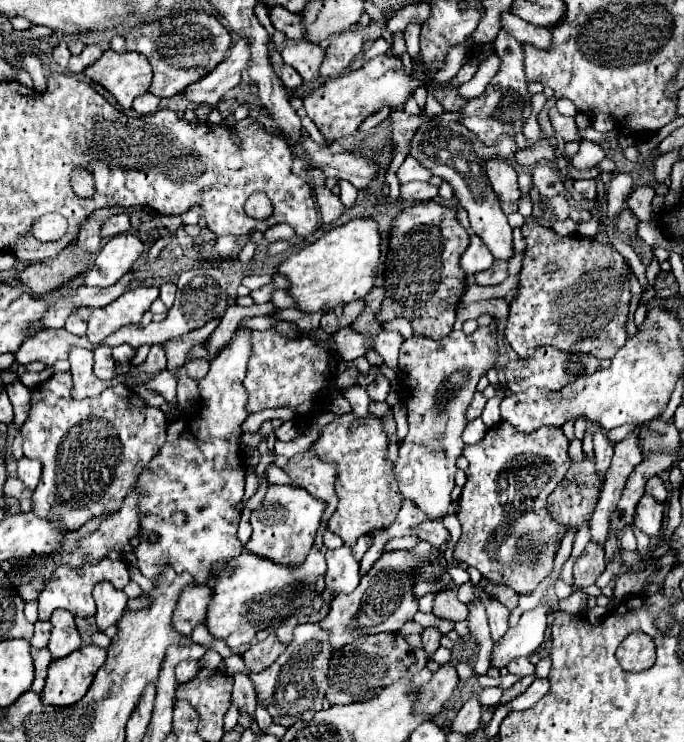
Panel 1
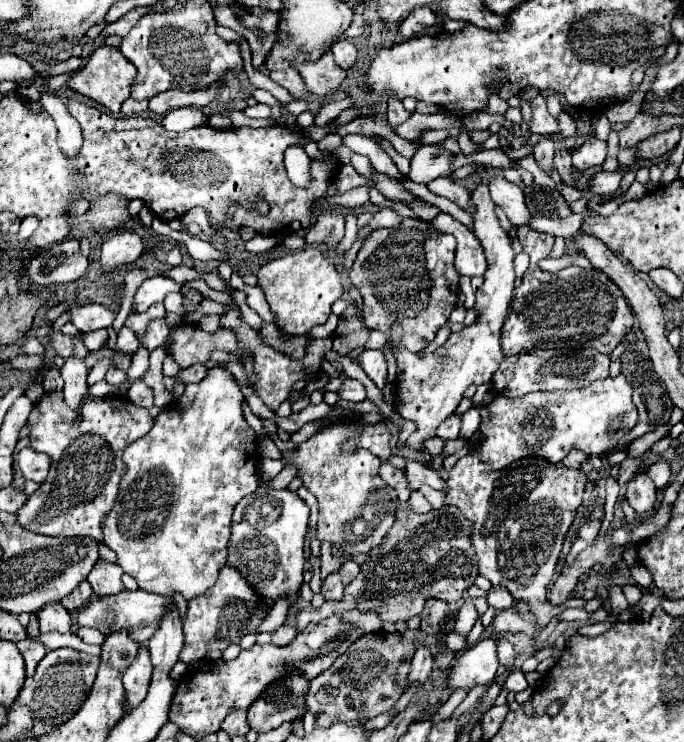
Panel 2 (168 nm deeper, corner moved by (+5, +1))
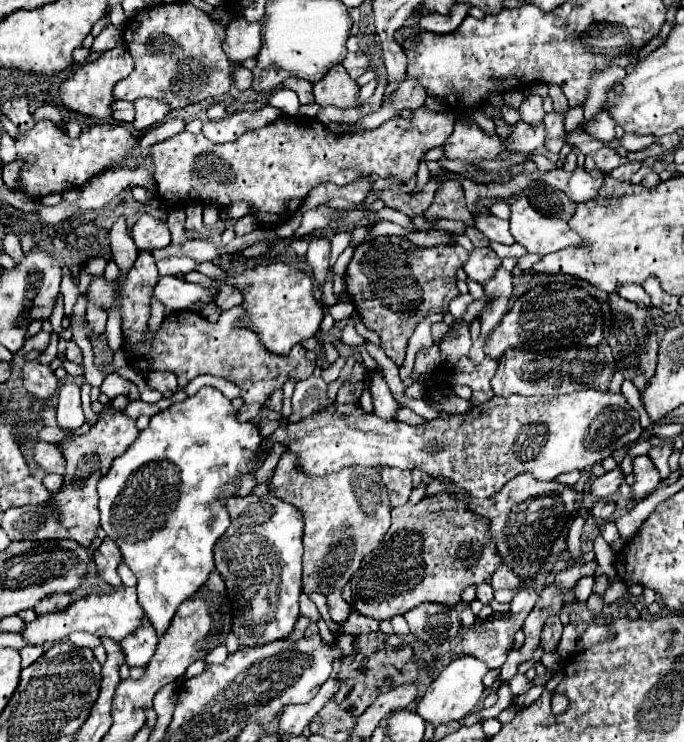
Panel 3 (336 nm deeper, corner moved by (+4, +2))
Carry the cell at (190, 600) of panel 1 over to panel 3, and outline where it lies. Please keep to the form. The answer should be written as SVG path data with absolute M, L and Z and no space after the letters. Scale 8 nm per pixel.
M120 588L112 594L104 596L86 596L76 602L72 602L62 614L46 614L38 616L32 624L26 624L24 636L30 640L30 644L42 646L42 644L54 644L60 640L66 640L72 632L90 632L100 638L112 638L116 642L124 640L128 634L132 634L140 624L146 612L138 604L136 598L136 588Z

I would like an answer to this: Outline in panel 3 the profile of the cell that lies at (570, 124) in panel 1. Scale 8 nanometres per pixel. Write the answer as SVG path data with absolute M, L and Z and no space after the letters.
M526 96L526 100L520 106L520 116L530 126L542 124L542 120L546 116L546 112L542 108L542 98L540 96Z

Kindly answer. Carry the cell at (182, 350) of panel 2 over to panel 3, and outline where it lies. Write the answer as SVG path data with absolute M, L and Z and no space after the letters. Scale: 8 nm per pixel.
M140 252L136 264L128 272L122 284L106 282L102 276L94 278L88 288L88 300L100 304L104 310L110 308L114 298L122 306L122 332L126 334L126 358L134 370L152 372L152 370L172 370L178 376L178 386L184 388L198 374L214 374L232 380L242 388L242 400L246 404L264 402L276 388L294 376L296 380L306 380L316 364L304 356L304 348L296 344L288 356L278 356L266 350L256 332L246 326L238 326L238 320L246 314L246 308L234 306L220 314L218 322L208 322L206 318L190 312L176 310L168 318L164 318L160 330L150 336L146 332L146 324L150 318L150 290L158 280L158 270L150 252Z

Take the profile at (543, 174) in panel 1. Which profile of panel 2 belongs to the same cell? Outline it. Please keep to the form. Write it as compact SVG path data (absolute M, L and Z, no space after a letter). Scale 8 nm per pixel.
M541 137L541 141L535 145L533 157L543 171L549 171L553 167L553 151L555 151L555 143L549 137Z

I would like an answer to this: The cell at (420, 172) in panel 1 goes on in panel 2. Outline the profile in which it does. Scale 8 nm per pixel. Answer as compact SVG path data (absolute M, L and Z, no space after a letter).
M423 145L417 149L411 161L411 173L407 175L415 183L429 183L437 177L451 177L453 153L445 153L439 145Z

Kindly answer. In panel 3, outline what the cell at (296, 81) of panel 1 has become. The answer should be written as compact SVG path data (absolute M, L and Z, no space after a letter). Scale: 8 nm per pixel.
M286 78L286 80L282 82L282 86L288 88L288 90L294 90L294 92L298 94L298 98L300 98L300 104L310 104L310 102L314 102L312 82L302 80L302 78Z

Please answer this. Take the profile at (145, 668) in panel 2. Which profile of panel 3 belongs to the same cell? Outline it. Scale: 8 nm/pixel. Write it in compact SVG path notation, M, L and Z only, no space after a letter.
M146 620L146 626L138 630L138 634L130 634L130 638L124 638L120 642L122 650L126 650L126 664L130 668L134 666L146 668L150 658L156 652L156 644L158 644L158 636L154 634L154 628L150 626L148 620Z

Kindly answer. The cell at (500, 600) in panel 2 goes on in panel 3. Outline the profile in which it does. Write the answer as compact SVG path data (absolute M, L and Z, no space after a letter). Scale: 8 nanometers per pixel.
M500 566L500 568L494 572L490 584L492 584L494 590L502 590L502 588L514 590L514 588L518 588L520 582L518 582L518 578L514 578L514 574L510 574L510 570L506 570L506 566Z

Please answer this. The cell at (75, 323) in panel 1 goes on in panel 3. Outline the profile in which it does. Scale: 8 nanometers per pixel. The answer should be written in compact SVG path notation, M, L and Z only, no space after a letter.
M52 332L51 333L51 341L47 349L44 351L44 354L38 358L40 362L46 362L46 364L50 364L54 358L56 358L58 354L58 341L59 341L59 336L57 333Z

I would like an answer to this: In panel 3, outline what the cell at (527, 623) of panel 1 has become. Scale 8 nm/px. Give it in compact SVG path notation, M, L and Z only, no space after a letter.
M460 656L456 660L452 660L442 672L440 676L430 684L430 688L426 690L426 694L420 698L418 702L418 714L426 720L432 722L434 726L438 724L446 724L450 720L462 720L466 714L470 714L478 702L482 700L486 686L482 682L482 678L488 674L488 666L486 662L482 662L480 658L474 656Z

